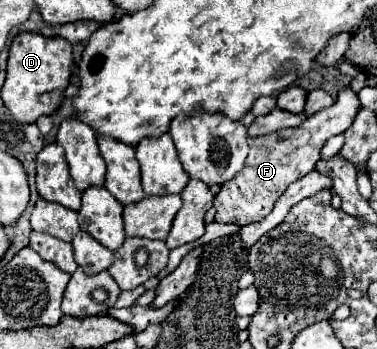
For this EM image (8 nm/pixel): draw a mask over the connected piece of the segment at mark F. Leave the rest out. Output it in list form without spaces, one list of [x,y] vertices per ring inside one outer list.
[[[344,88],[338,92],[338,98],[330,108],[308,116],[298,128],[278,130],[266,136],[250,138],[250,154],[246,158],[244,168],[232,180],[224,182],[220,194],[214,198],[216,222],[246,226],[252,222],[260,222],[264,216],[268,216],[278,198],[284,194],[284,190],[316,168],[324,142],[330,136],[344,134],[352,126],[358,110],[358,94],[352,88]]]

